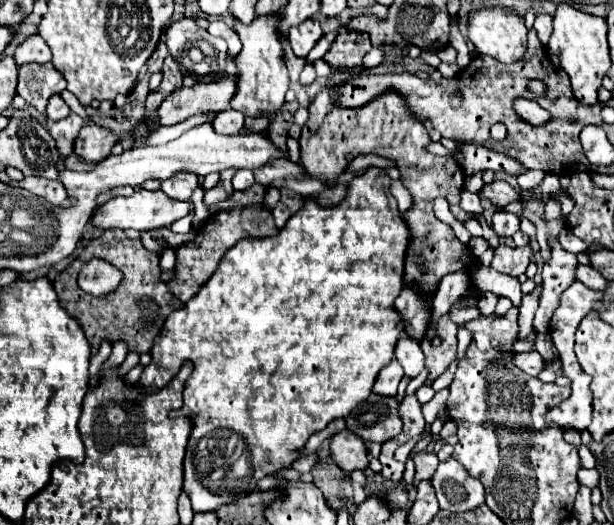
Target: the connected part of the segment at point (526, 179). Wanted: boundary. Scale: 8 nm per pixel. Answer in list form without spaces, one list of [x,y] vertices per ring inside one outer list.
[[[529,170],[527,173],[524,173],[523,175],[519,175],[517,177],[517,182],[519,187],[527,192],[530,189],[533,189],[533,187],[536,187],[541,183],[545,176],[545,172],[541,170]]]

